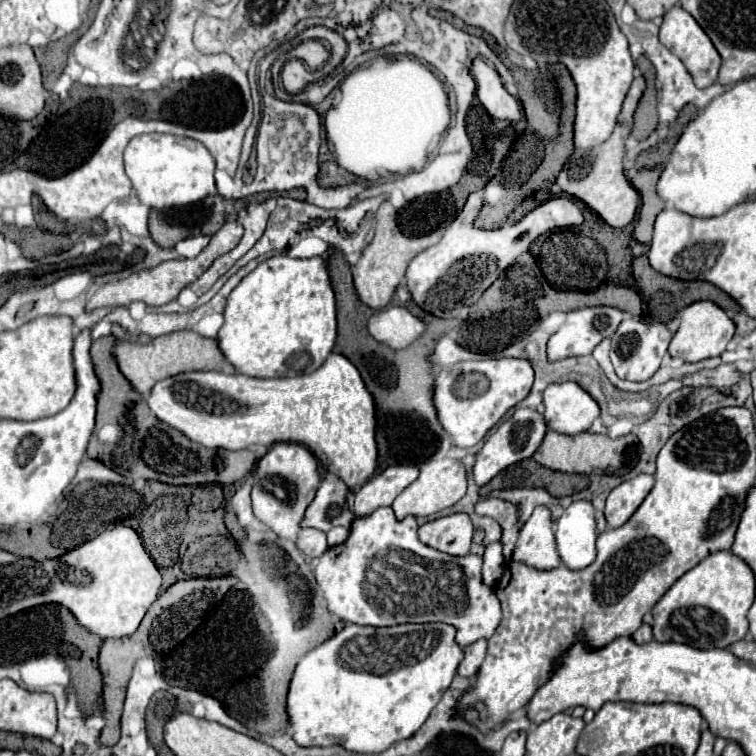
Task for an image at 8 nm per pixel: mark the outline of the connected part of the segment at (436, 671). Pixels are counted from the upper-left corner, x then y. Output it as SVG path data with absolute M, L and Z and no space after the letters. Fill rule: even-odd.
M407 623L387 629L345 625L337 635L309 651L295 667L287 697L295 741L303 747L341 743L355 753L381 753L391 743L411 737L427 721L441 693L457 675L463 647L455 641L455 635L457 629L447 623Z

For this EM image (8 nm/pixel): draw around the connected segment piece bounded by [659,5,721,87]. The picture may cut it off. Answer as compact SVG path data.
M675 5L671 11L665 13L663 25L659 31L659 39L669 51L673 51L679 59L683 59L683 63L691 71L697 87L709 87L711 83L717 81L717 73L721 67L721 55L717 53L715 45L711 43L707 33L701 29L701 25L693 19L693 15L687 13L681 5Z

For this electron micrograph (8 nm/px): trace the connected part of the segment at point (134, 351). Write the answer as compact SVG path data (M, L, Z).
M173 331L171 335L155 337L153 341L145 345L123 339L115 347L115 357L117 357L119 369L123 371L123 375L127 375L129 383L143 395L149 395L157 381L163 381L179 373L189 373L189 371L235 373L235 367L221 353L217 339L207 339L195 331Z

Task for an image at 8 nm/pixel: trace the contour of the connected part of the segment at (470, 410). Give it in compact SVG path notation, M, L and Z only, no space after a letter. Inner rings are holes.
M481 359L461 361L439 369L435 377L435 409L443 429L459 447L477 445L499 419L523 401L533 387L535 371L527 359Z

